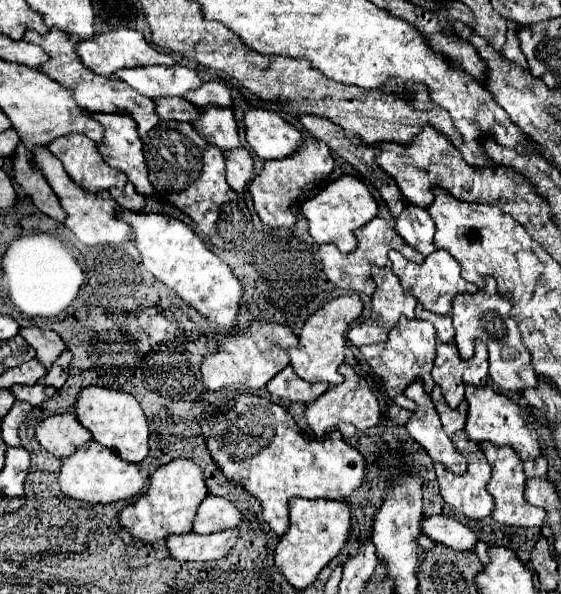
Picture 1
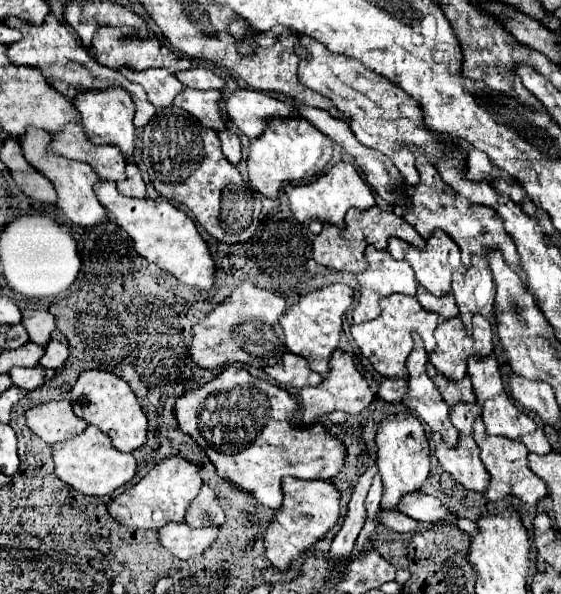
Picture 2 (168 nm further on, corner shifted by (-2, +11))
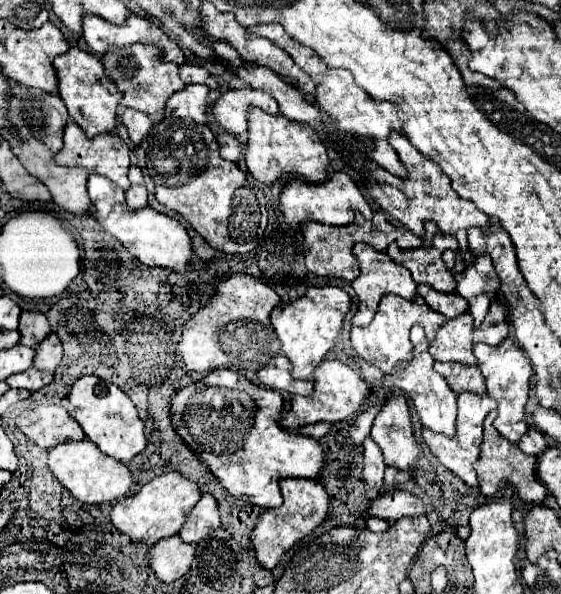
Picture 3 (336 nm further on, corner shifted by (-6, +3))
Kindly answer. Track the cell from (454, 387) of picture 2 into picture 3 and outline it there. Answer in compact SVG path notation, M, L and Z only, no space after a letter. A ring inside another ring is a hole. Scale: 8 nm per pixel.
M434 363L434 369L448 381L450 389L454 393L476 393L486 395L486 385L482 373L478 373L478 367L468 365L454 365L454 363Z

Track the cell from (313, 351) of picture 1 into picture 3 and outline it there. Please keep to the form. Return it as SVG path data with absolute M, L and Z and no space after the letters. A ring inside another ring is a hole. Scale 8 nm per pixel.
M310 287L308 295L280 305L272 311L272 325L282 341L282 353L292 361L294 377L312 381L314 369L326 357L326 353L334 347L336 335L342 329L344 317L350 311L350 295L338 287Z

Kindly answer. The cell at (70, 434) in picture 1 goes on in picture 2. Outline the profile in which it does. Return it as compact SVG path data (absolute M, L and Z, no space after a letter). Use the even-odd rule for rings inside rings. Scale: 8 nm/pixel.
M50 401L26 411L26 425L48 445L66 441L82 433L88 425L72 411L70 401Z

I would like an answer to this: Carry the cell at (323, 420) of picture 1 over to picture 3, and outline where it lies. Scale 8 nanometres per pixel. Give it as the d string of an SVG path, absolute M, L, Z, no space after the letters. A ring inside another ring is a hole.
M326 359L322 361L322 365L318 365L318 373L314 377L314 393L310 397L292 397L280 423L286 429L298 429L304 425L312 425L316 421L330 421L330 423L344 421L362 411L368 393L370 393L368 385L352 365L338 359Z

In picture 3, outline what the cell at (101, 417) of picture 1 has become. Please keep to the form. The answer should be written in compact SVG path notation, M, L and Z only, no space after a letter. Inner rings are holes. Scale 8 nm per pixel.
M92 375L92 377L80 377L68 395L70 407L68 413L80 423L86 437L96 443L102 453L120 459L130 461L134 455L138 455L146 447L146 435L144 435L144 421L138 415L138 409L130 401L130 397L116 385Z

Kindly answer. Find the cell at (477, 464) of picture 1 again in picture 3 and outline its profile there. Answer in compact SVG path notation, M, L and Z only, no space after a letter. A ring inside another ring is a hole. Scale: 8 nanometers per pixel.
M462 393L458 395L458 419L456 419L456 439L448 439L448 437L438 437L438 433L424 429L422 437L426 441L426 445L430 447L430 451L438 457L438 461L450 469L456 477L460 477L466 485L470 487L480 487L476 471L474 471L474 463L480 457L480 441L482 441L482 421L484 417L496 409L494 401L490 401L488 395L484 397L474 397L474 393Z

